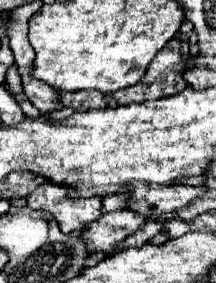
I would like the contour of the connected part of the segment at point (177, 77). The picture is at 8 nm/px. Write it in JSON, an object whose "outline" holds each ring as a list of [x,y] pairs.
{"outline":[[[173,38],[157,52],[157,58],[153,58],[153,62],[147,66],[145,78],[141,78],[141,82],[125,90],[117,90],[113,96],[119,104],[133,104],[173,96],[187,86],[183,80],[183,72],[185,64],[179,52],[179,40]]]}

